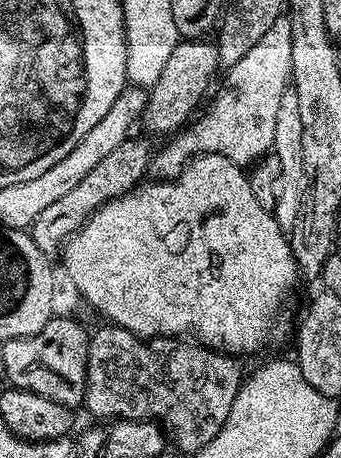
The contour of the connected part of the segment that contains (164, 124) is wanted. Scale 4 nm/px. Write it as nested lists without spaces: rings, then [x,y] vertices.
[[[181,40],[180,44],[174,47],[174,52],[170,54],[166,67],[162,67],[162,75],[158,83],[151,86],[147,94],[142,114],[142,126],[144,125],[145,129],[143,132],[153,133],[153,135],[148,134],[153,138],[164,136],[167,138],[169,135],[181,132],[193,120],[192,112],[199,107],[200,100],[203,99],[204,92],[212,81],[212,76],[215,75],[216,69],[220,68],[218,51],[211,40]]]

